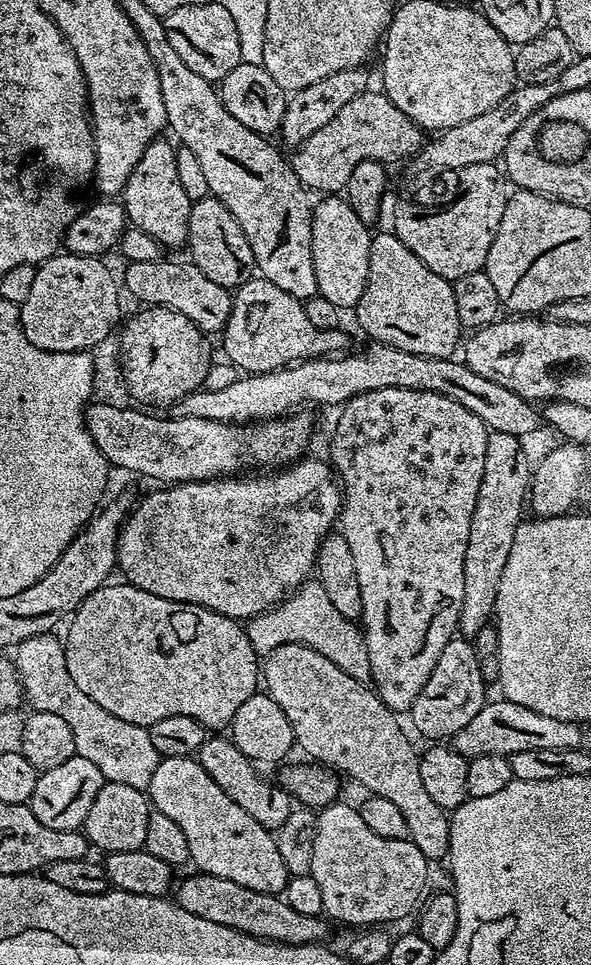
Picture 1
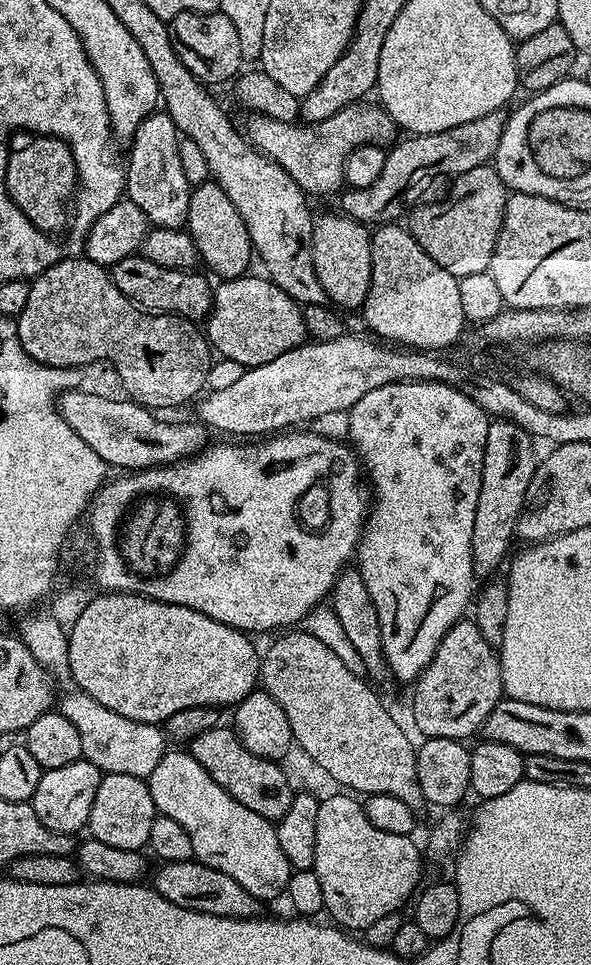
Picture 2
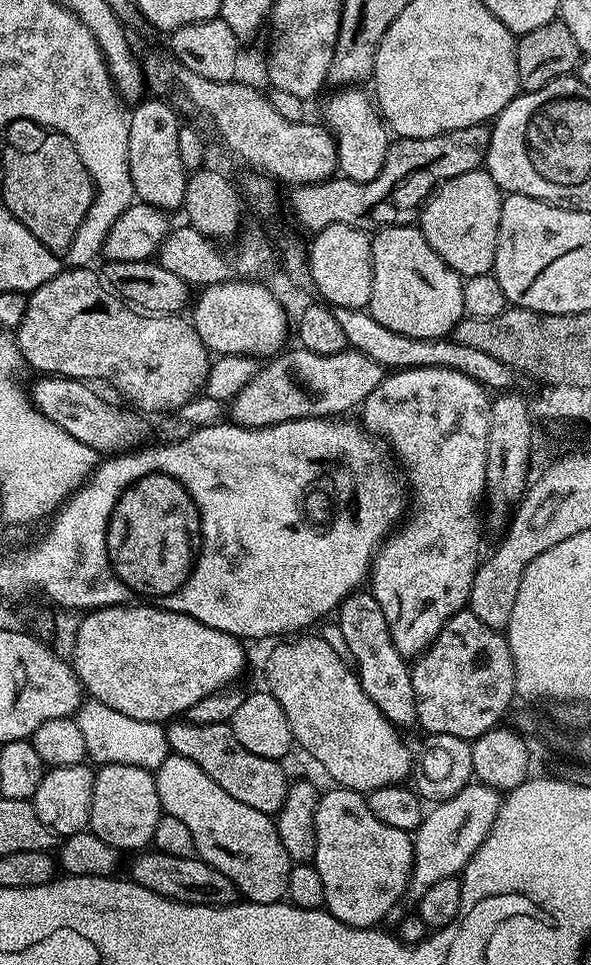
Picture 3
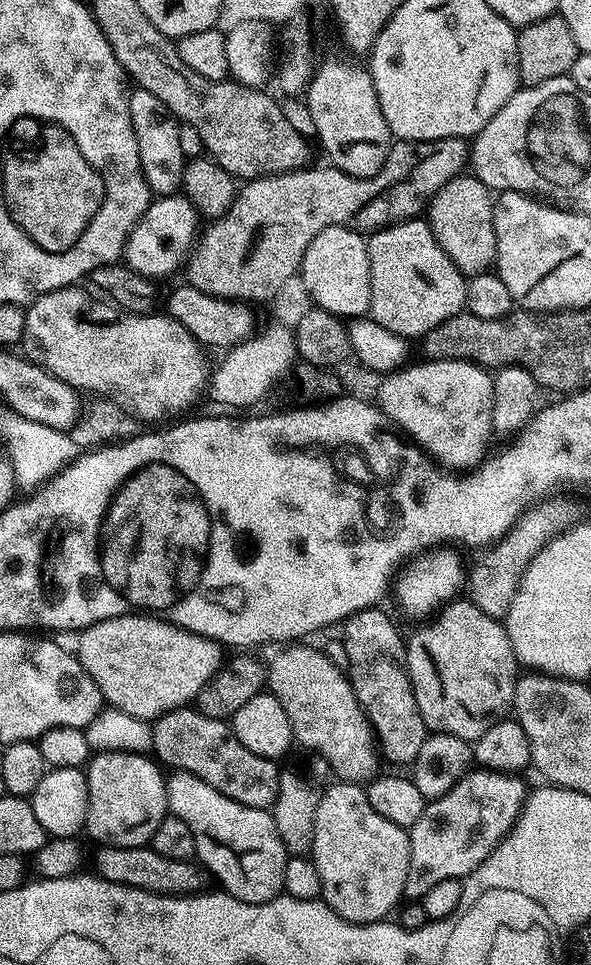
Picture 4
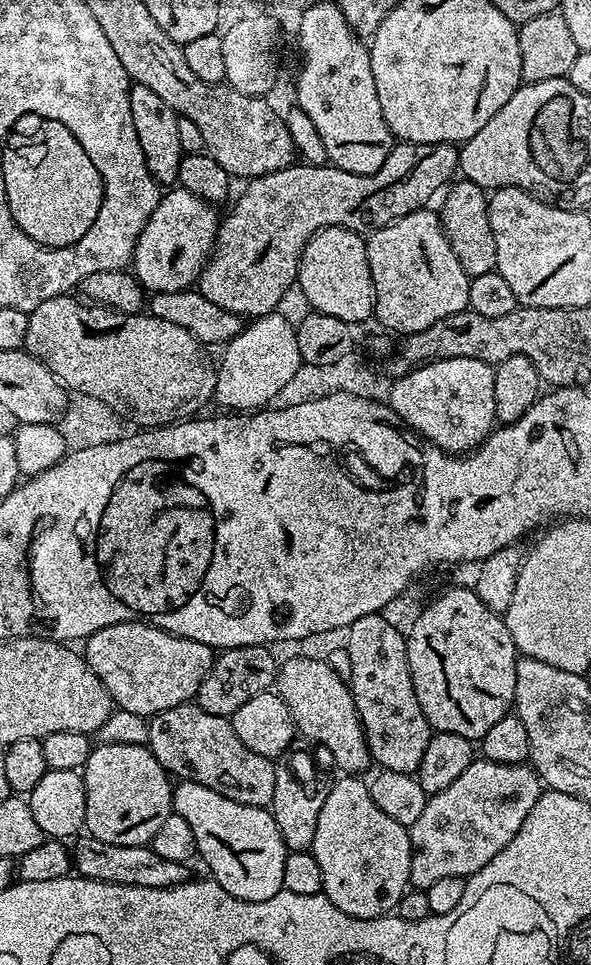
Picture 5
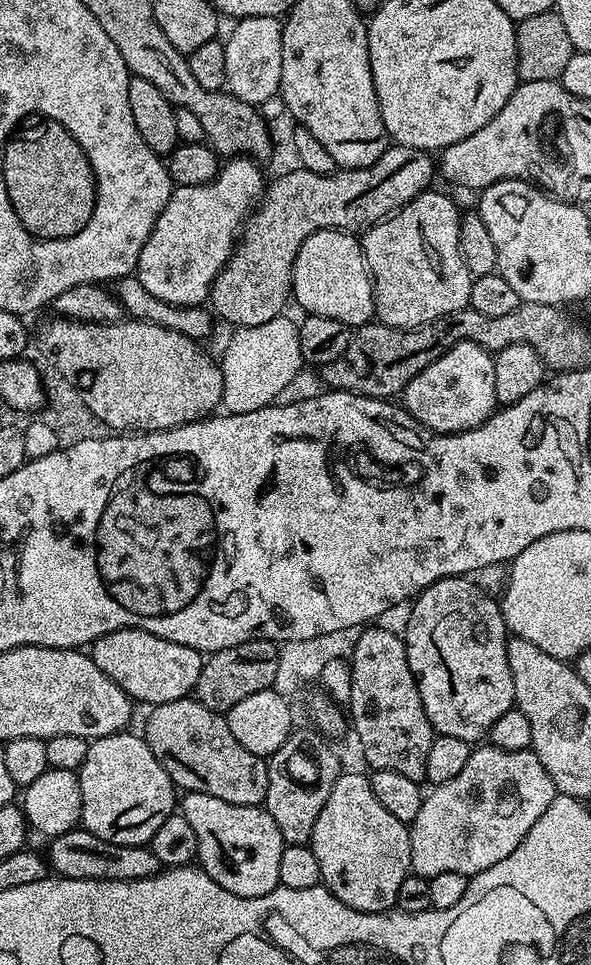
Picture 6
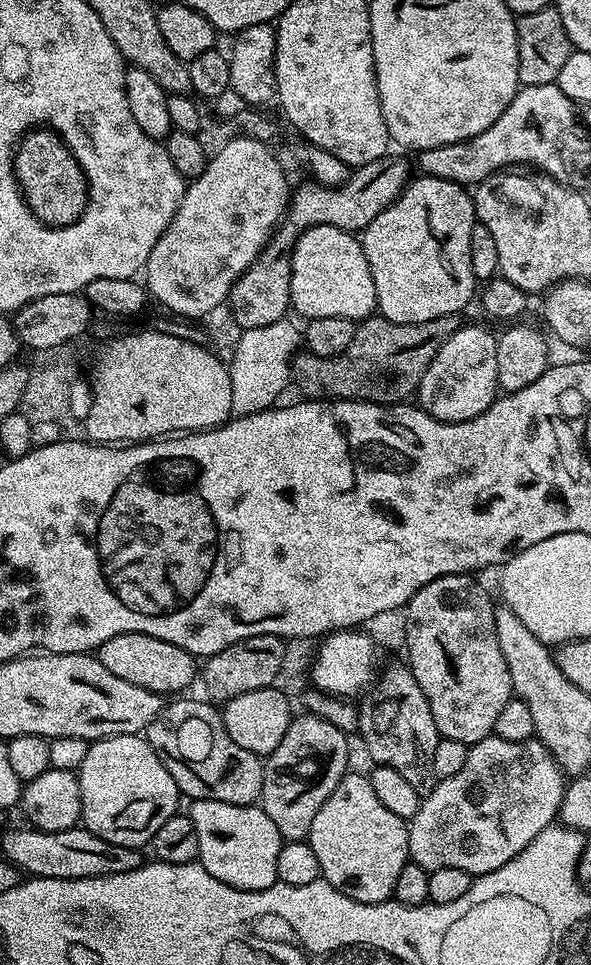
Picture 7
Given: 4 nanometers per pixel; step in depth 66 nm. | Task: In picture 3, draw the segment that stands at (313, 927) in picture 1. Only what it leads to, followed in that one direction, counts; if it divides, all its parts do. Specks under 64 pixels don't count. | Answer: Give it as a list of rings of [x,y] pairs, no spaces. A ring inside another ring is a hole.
[[[144,850],[132,860],[132,872],[130,879],[138,886],[146,886],[146,890],[154,890],[167,900],[182,902],[183,904],[201,904],[202,906],[226,906],[235,904],[238,893],[234,882],[226,878],[214,866],[210,866],[205,860],[199,858],[174,858],[174,854],[166,854],[155,850]]]

